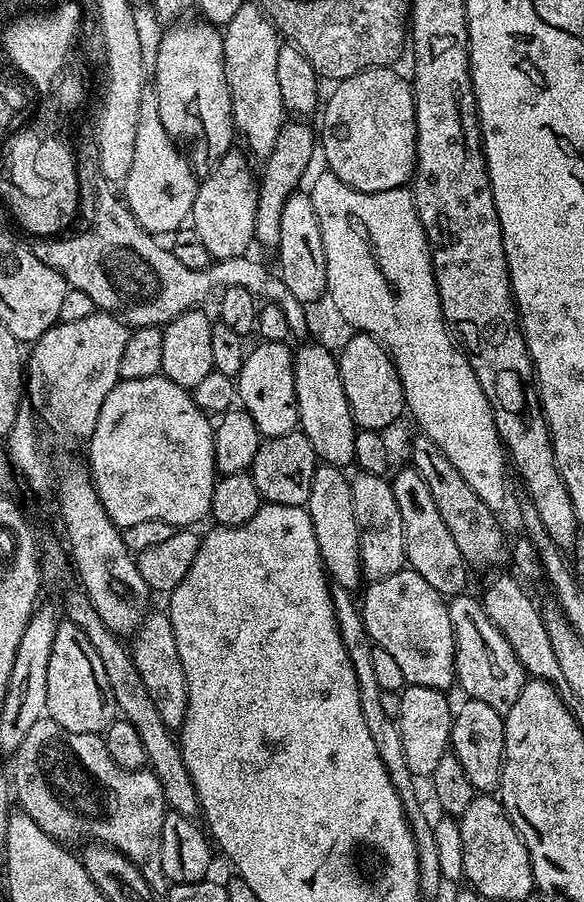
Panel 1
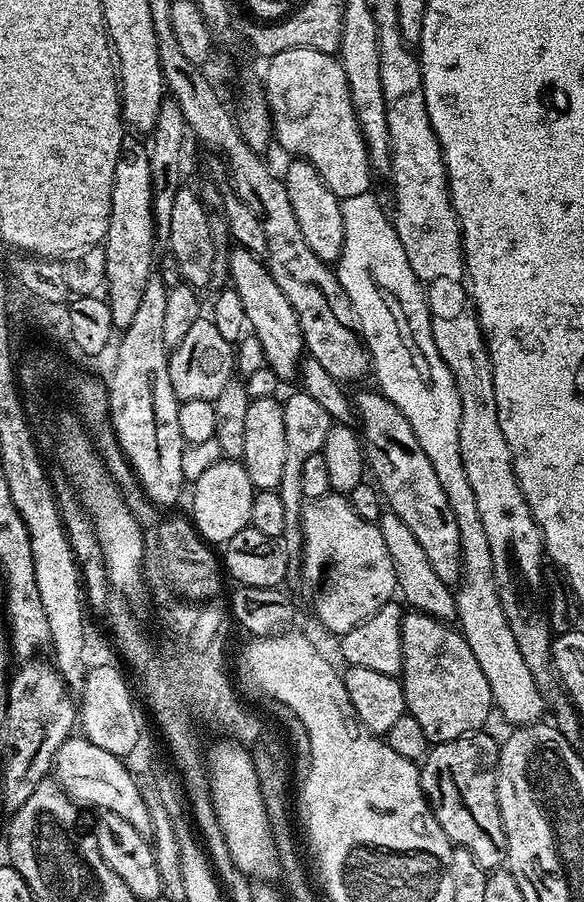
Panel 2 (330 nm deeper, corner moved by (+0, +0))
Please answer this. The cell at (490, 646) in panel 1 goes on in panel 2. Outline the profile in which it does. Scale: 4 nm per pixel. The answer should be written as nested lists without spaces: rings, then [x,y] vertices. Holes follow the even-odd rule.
[[[385,510],[378,521],[382,539],[386,541],[386,550],[390,550],[390,558],[394,562],[394,574],[396,575],[396,587],[399,595],[404,595],[403,603],[409,609],[417,612],[424,612],[436,620],[452,622],[456,620],[456,597],[453,589],[442,578],[438,578],[434,566],[430,566],[430,561],[422,551],[422,545],[418,543],[418,538],[406,527],[406,522],[398,518],[390,510]]]

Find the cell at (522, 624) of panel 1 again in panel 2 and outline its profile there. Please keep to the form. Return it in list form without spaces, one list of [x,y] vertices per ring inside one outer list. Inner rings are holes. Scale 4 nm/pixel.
[[[379,390],[360,392],[354,396],[357,417],[364,420],[362,443],[367,471],[380,490],[384,503],[406,527],[418,538],[422,551],[434,566],[438,578],[449,586],[460,582],[460,539],[458,538],[458,522],[454,522],[454,510],[450,510],[450,502],[446,502],[446,490],[442,490],[442,482],[438,482],[438,474],[434,474],[434,466],[430,466],[430,458],[426,458],[426,450],[422,450],[418,438],[414,438],[414,430],[394,406]]]

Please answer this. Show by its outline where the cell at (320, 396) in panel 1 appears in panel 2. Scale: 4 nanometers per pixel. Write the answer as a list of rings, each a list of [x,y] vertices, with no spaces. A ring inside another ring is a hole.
[[[233,247],[229,254],[230,284],[238,290],[238,298],[242,298],[242,306],[246,310],[248,328],[262,344],[265,351],[265,362],[272,368],[280,382],[295,381],[298,369],[305,359],[306,349],[304,335],[298,322],[298,314],[294,314],[294,306],[290,306],[290,298],[278,290],[278,282],[268,273],[267,263],[243,247]]]

